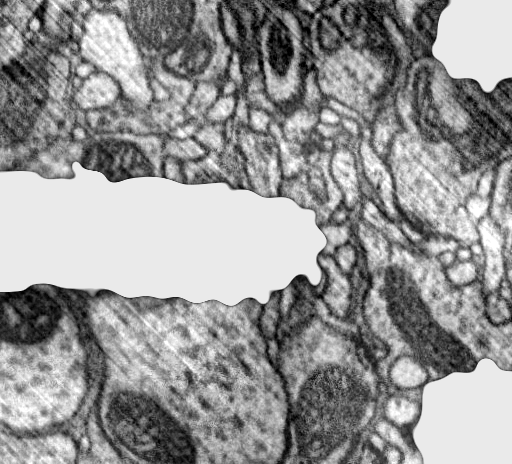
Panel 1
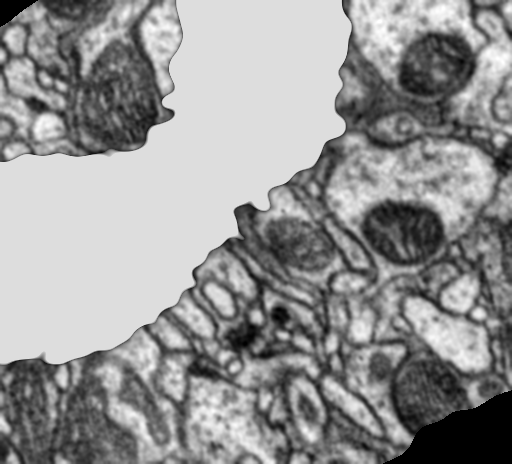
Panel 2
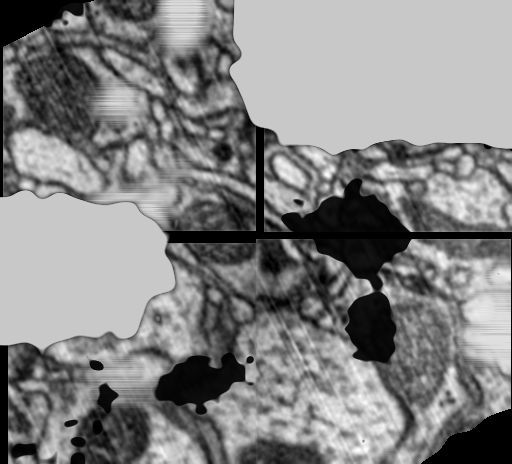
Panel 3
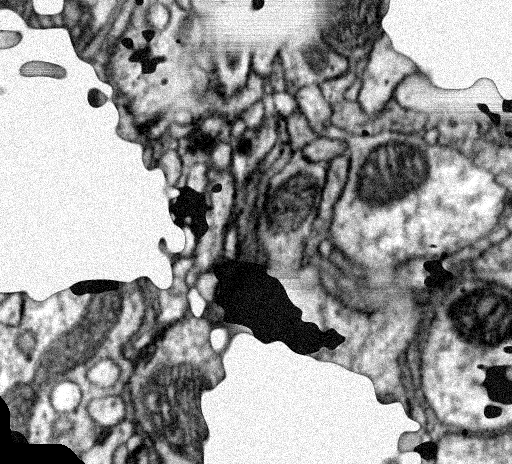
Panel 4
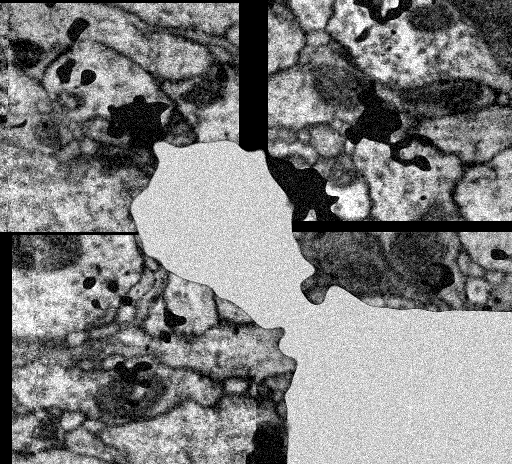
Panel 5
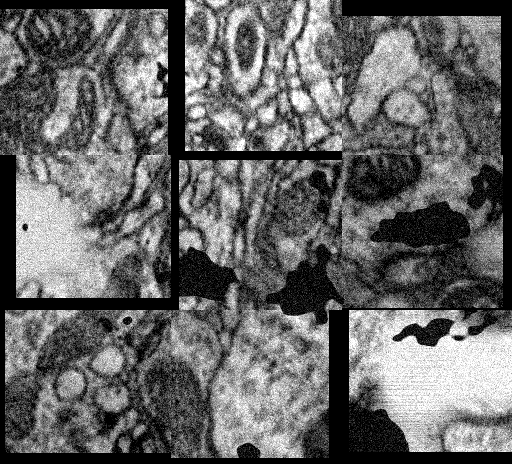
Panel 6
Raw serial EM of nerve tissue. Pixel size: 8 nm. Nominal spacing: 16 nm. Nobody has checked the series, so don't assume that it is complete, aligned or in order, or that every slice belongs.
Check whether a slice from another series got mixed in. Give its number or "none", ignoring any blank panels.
5

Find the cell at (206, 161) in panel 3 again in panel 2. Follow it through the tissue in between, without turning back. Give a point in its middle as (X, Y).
(280, 311)

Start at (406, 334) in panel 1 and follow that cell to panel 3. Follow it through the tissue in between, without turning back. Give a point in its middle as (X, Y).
(459, 224)

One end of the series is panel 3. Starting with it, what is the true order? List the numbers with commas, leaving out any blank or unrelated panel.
3, 2, 4, 6, 1

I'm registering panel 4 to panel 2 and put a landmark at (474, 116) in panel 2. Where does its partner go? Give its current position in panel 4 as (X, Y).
(501, 254)

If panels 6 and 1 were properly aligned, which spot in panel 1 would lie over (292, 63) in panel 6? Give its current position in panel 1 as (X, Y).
(233, 68)

